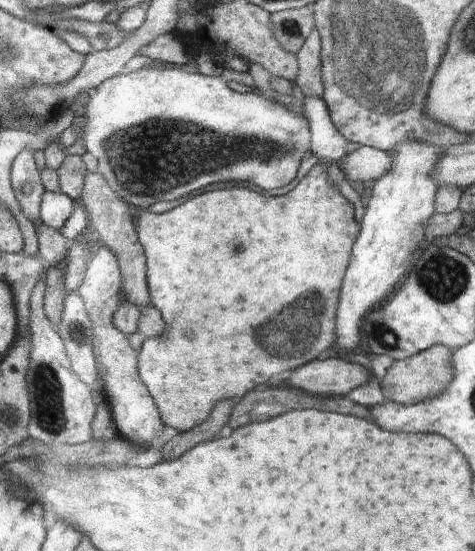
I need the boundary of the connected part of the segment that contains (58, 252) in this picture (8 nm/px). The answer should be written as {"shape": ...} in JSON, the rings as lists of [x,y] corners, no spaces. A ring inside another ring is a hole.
{"shape":[[[42,223],[37,224],[35,229],[39,242],[38,257],[44,265],[47,268],[52,268],[64,262],[70,247],[67,240],[59,232]]]}

